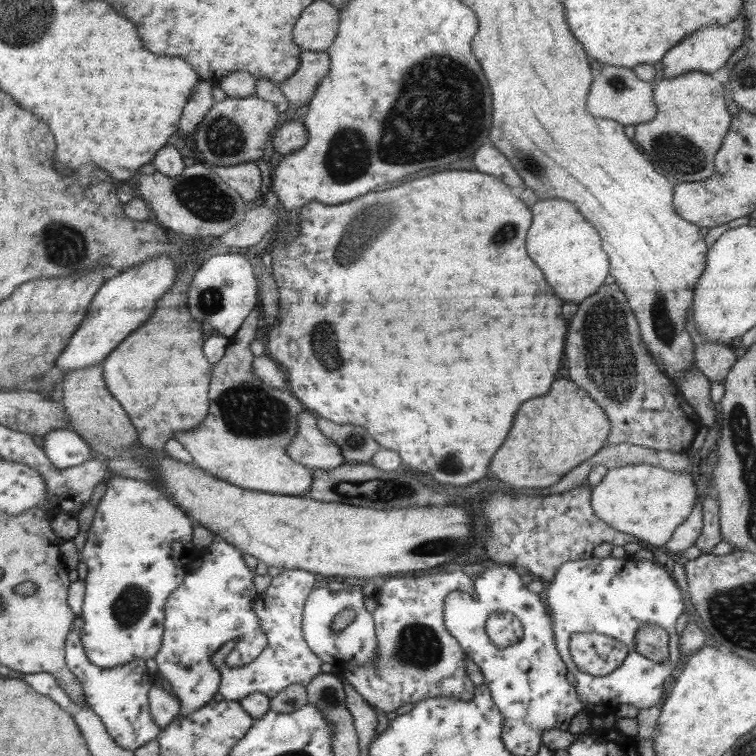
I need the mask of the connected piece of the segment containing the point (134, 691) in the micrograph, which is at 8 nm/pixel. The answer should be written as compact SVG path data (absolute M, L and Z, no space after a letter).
M81 616L73 622L65 644L65 663L81 683L86 704L100 717L108 735L118 747L134 752L147 743L157 741L162 728L152 720L148 708L148 691L157 683L156 675L149 673L144 659L136 659L110 669L92 664L86 658L81 643L84 625L85 620Z

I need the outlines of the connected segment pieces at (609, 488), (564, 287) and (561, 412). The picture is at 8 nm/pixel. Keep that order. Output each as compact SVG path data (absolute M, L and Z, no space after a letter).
M629 465L607 470L606 476L591 488L591 505L598 518L620 532L636 537L638 542L660 549L664 549L674 531L690 516L694 500L696 485L691 473L664 470L651 465Z
M556 198L536 202L532 206L532 226L528 230L526 248L562 300L582 302L584 298L596 294L610 274L608 256L600 248L598 232L584 220L582 214L578 214L572 202Z
M556 380L554 386L550 388L550 392L542 398L530 398L528 402L524 402L516 414L514 426L506 438L506 442L502 444L502 448L498 450L498 454L494 454L490 470L494 472L496 478L500 478L502 482L506 482L508 486L512 486L509 490L515 488L546 488L556 484L564 474L568 474L574 466L582 464L592 458L602 447L607 444L607 438L610 434L610 419L606 416L601 406L598 406L584 390L580 390L580 386L576 386L570 380Z

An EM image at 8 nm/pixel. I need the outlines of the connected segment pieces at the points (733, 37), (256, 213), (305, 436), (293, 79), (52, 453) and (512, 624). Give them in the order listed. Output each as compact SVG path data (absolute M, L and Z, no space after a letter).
M741 13L726 26L703 26L676 46L673 46L662 57L662 74L666 78L674 78L691 70L700 70L711 75L726 62L734 52L740 48L744 40L745 15Z
M260 204L257 208L248 208L246 214L244 214L244 221L240 225L234 226L234 229L219 236L220 243L226 246L253 249L264 238L264 234L274 229L274 225L278 223L276 214L272 208L263 204Z
M305 410L297 416L298 428L286 447L292 460L310 470L332 470L346 463L340 447L318 428L316 415Z
M301 49L300 66L284 82L279 83L280 90L290 106L308 105L314 98L318 84L328 76L330 59L328 53Z
M55 428L42 437L43 451L58 469L78 466L92 458L89 444L72 428Z
M492 611L485 626L489 639L500 648L518 643L524 629L518 618L506 611Z

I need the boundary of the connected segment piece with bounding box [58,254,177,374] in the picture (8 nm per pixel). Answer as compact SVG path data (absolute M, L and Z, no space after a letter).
M158 254L108 280L96 292L78 330L74 332L70 342L67 342L68 346L60 354L58 366L61 372L66 374L77 368L100 365L112 348L116 348L132 330L136 330L152 316L157 300L174 284L176 267L176 256Z

